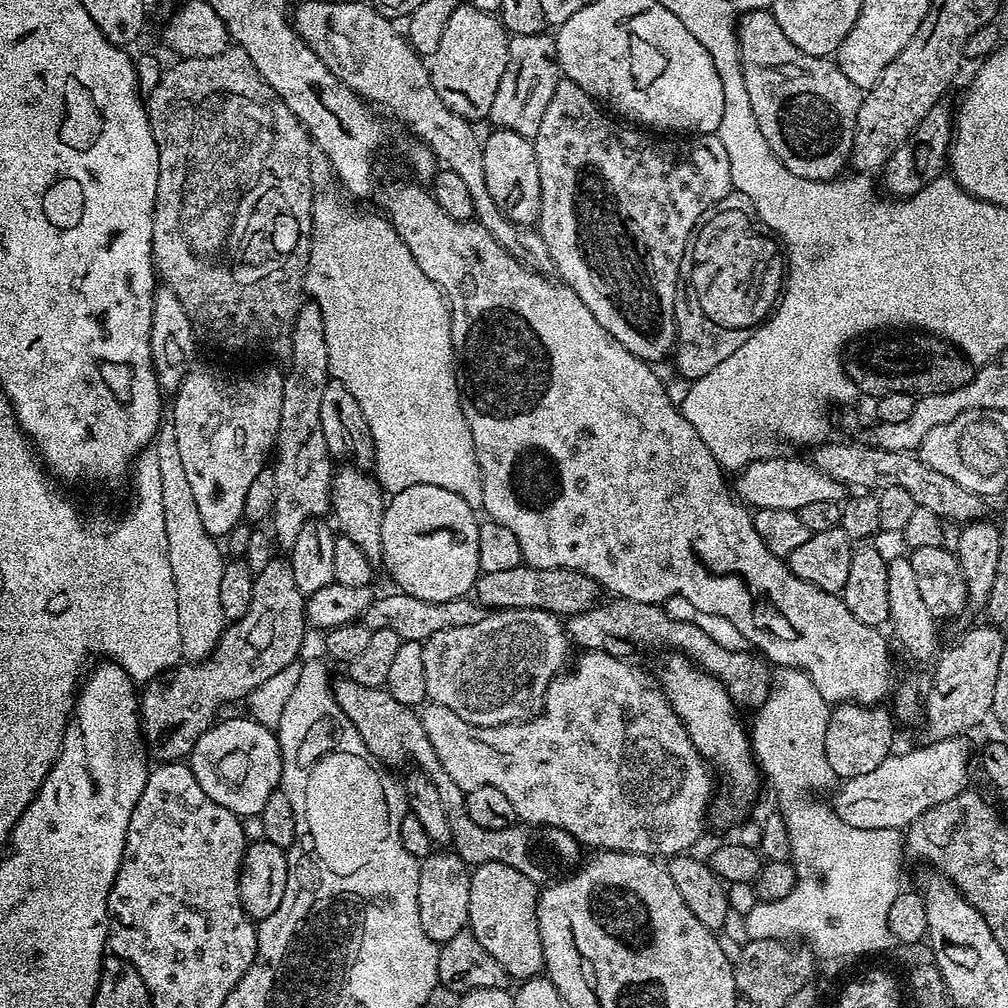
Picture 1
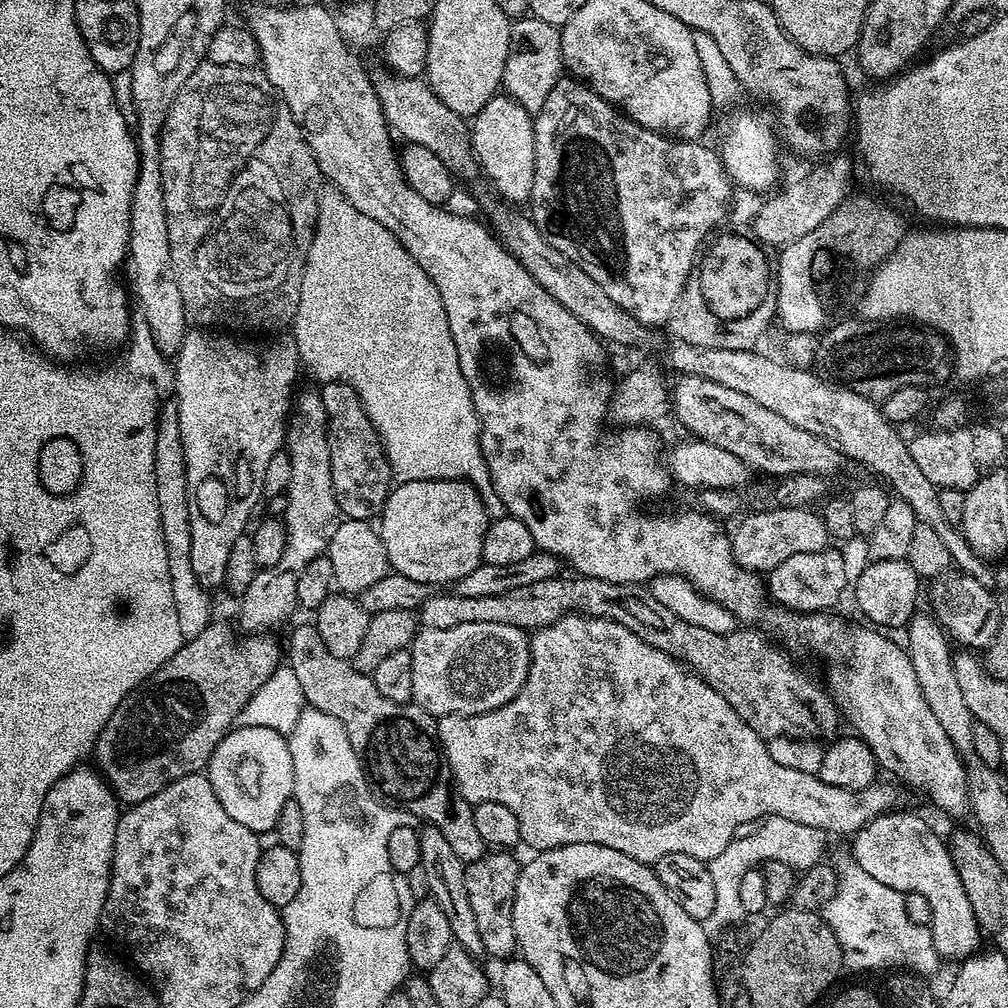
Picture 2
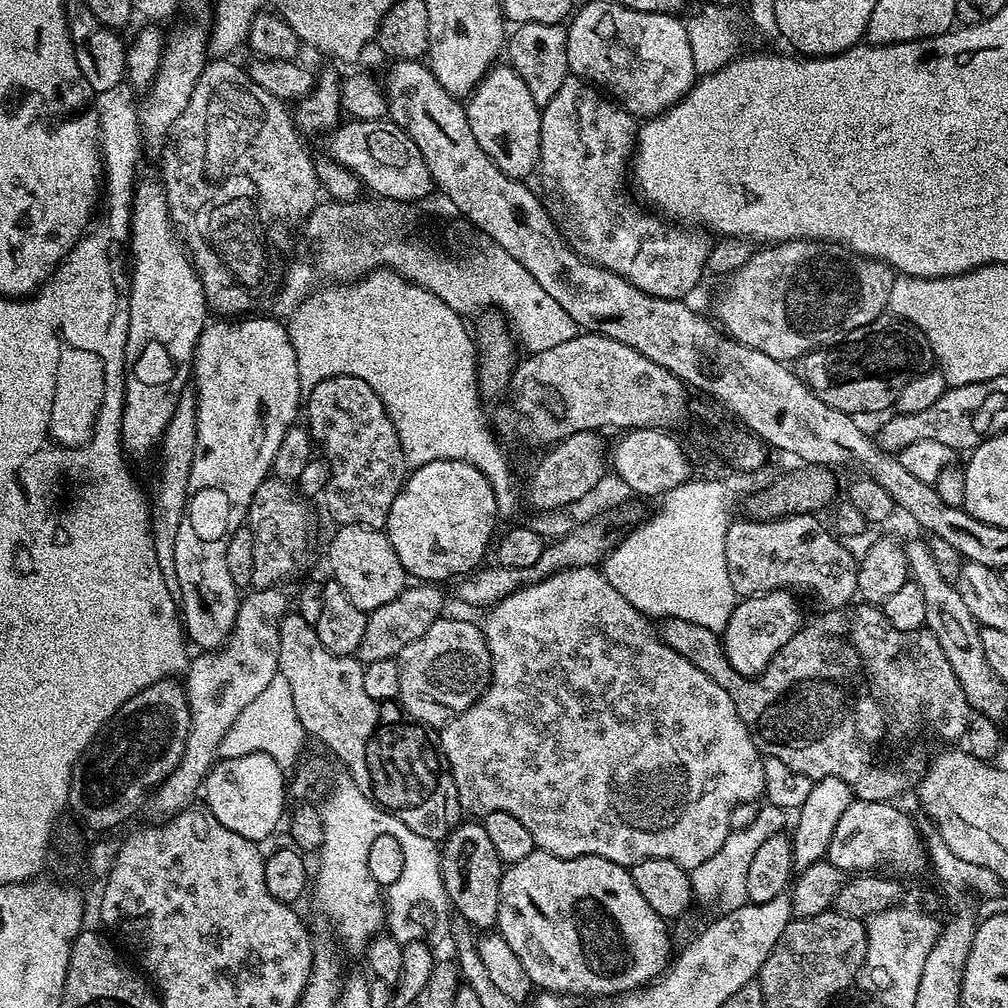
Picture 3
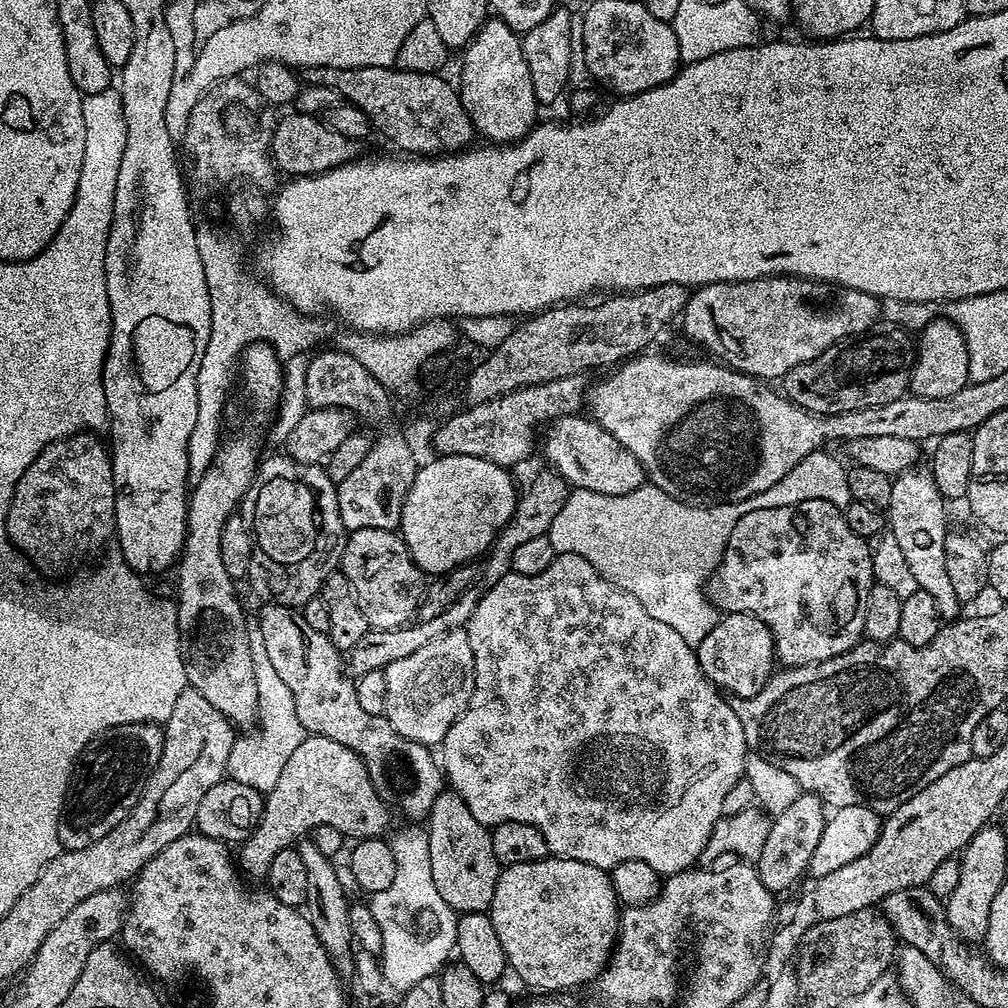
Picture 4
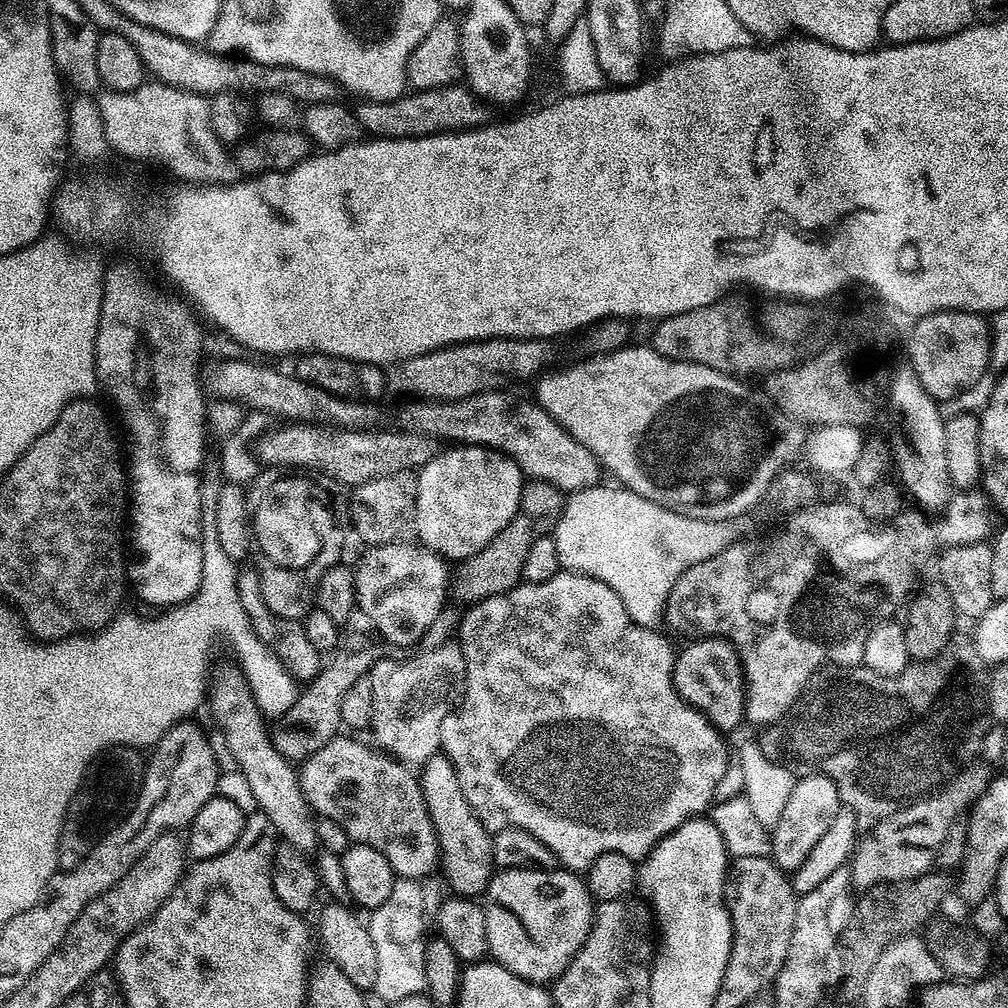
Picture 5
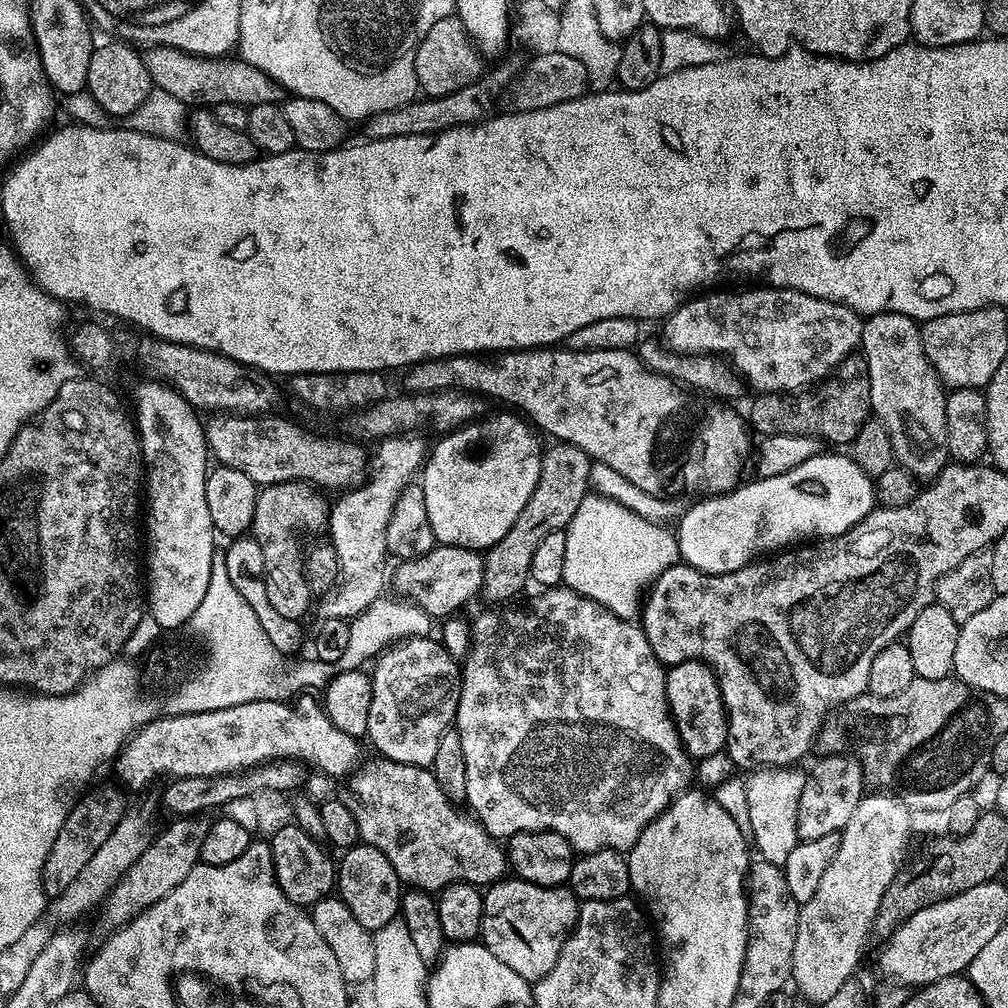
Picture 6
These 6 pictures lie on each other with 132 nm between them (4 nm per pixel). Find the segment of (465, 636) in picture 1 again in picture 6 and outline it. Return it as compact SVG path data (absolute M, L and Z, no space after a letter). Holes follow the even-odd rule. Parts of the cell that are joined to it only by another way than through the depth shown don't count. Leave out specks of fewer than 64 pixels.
M432 638L405 639L380 652L375 659L376 669L370 672L372 697L367 743L372 743L383 759L428 768L434 762L434 754L438 754L438 742L453 727L456 718L462 679L457 659L446 651L443 644Z

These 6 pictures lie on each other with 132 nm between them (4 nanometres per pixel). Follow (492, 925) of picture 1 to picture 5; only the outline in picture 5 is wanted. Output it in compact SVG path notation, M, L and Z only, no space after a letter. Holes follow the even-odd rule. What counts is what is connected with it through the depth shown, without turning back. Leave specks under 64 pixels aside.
M431 756L419 769L418 779L424 805L440 843L440 868L452 887L451 891L465 898L479 897L487 892L488 884L494 875L492 836L474 814L470 802L466 802L466 794L462 794L458 774L448 756Z

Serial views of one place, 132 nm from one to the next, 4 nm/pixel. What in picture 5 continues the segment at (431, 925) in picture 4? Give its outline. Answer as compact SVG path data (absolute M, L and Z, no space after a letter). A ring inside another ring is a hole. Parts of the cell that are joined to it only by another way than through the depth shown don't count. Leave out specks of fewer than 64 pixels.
M396 879L390 898L386 898L382 906L371 909L369 916L372 917L366 920L378 957L378 982L374 992L384 1002L406 998L410 994L424 992L426 988L424 955L429 933L428 920L424 917L424 892L420 887L417 881Z

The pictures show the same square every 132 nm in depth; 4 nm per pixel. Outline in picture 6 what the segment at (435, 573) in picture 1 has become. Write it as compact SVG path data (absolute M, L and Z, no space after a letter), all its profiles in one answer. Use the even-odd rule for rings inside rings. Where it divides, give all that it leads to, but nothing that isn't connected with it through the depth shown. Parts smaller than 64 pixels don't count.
M500 411L504 412L497 416L489 415L483 422L473 422L441 435L440 441L433 448L431 445L427 453L426 463L422 468L422 487L426 498L426 518L430 520L430 530L437 545L449 544L455 548L477 550L492 548L502 538L506 538L506 530L514 526L514 518L522 514L522 506L526 506L538 482L542 444L536 441L537 433L533 425L515 411Z

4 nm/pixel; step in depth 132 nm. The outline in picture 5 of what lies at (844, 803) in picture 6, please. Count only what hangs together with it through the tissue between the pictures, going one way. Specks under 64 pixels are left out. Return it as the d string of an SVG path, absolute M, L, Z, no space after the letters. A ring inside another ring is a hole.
M802 776L797 779L794 790L790 792L789 801L774 828L771 829L771 853L770 858L780 869L793 872L803 864L806 857L814 850L827 827L841 815L842 805L836 783L828 776Z

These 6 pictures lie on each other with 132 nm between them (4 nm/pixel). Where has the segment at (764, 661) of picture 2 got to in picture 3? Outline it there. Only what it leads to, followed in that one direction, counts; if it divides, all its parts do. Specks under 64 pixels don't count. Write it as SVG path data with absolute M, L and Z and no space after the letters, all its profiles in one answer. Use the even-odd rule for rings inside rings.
M863 602L834 608L825 611L823 614L825 616L820 617L814 624L811 624L811 622L805 623L800 631L794 634L794 638L790 638L790 642L786 642L786 646L782 646L782 650L778 650L778 654L774 654L774 658L768 663L766 670L755 678L738 674L738 670L734 670L734 666L730 666L730 662L724 653L721 637L715 632L706 630L704 626L698 626L685 620L664 620L661 623L662 626L659 625L658 635L664 643L674 650L678 650L678 654L682 654L687 660L694 662L694 666L698 666L698 670L702 670L707 676L714 678L714 682L718 682L718 686L722 686L722 690L726 690L726 694L730 694L742 722L748 727L748 733L751 734L756 748L764 756L773 756L782 762L786 762L786 766L790 766L790 770L794 770L798 774L806 774L814 782L827 776L842 778L842 782L846 782L852 787L852 795L857 800L891 801L896 798L892 796L906 791L911 784L913 787L925 771L926 756L924 760L924 748L916 739L927 728L938 739L948 740L944 742L956 742L963 737L966 722L970 715L970 705L966 694L962 690L962 682L958 682L950 662L946 662L946 654L942 654L942 646L938 646L938 638L934 638L934 634L925 627L913 632L898 630L894 626L890 626L890 622L884 617L883 611L879 607ZM891 720L896 720L896 732L892 732L888 736L888 723Z

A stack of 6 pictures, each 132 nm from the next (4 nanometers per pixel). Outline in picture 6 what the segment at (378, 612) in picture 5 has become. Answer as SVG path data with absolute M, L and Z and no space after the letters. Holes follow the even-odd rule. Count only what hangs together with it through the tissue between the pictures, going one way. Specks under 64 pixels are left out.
M449 544L434 546L426 554L413 560L400 560L396 573L391 573L390 584L401 597L415 603L431 618L448 618L456 612L472 595L477 595L484 574L484 558L477 549L455 548Z

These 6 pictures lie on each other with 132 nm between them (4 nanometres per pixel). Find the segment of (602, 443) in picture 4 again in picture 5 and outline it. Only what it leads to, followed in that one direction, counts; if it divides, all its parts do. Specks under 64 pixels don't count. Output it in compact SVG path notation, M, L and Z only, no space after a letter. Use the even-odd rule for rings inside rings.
M512 390L479 392L461 400L412 400L400 412L399 427L405 432L429 436L438 442L451 442L456 446L479 444L481 448L494 448L509 456L528 480L541 480L553 484L565 494L580 492L584 488L594 488L601 483L602 465L582 442L575 440L566 430L539 404L531 399L523 400L515 396Z

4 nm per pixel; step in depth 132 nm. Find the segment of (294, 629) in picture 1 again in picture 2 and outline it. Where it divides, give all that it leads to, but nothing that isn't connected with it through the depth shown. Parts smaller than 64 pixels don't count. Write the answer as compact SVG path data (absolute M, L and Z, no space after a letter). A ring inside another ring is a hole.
M213 622L206 626L206 630L202 630L202 634L198 634L192 640L185 640L184 645L178 650L178 654L174 654L174 658L167 660L149 680L144 681L139 688L132 691L131 694L117 706L114 710L114 714L110 714L106 726L101 730L100 737L96 739L94 745L94 757L96 756L97 764L95 764L95 767L98 769L99 775L108 781L109 788L116 793L117 801L119 801L121 805L131 806L138 802L146 802L146 798L150 798L154 794L158 794L158 790L170 786L170 782L174 782L178 778L186 778L186 774L204 772L208 767L208 760L214 754L214 750L218 746L218 742L222 742L224 735L231 732L234 725L239 721L240 712L246 706L246 702L250 702L250 698L258 690L258 686L262 686L262 682L266 682L266 678L270 678L270 674L274 674L274 670L281 667L281 641L279 644L279 642L272 637L272 634L248 634L243 637L245 640L239 640L239 638L236 637L237 629L235 627L233 628L234 629L228 624Z

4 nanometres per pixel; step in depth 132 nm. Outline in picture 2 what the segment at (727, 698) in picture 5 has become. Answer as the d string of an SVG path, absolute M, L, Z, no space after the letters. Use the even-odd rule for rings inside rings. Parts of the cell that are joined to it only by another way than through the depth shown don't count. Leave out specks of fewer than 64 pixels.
M829 546L821 552L790 554L786 562L778 562L766 576L766 591L781 608L792 612L828 612L840 600L844 587L849 587L848 564Z

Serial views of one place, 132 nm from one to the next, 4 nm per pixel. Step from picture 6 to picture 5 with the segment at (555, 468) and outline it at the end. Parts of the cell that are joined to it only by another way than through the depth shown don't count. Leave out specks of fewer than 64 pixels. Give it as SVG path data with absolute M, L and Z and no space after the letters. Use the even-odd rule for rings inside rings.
M528 480L520 495L520 509L506 522L506 526L478 554L459 561L450 576L450 596L457 605L471 606L481 600L509 592L522 580L522 566L530 546L538 538L555 533L556 524L564 509L565 493L541 480Z

